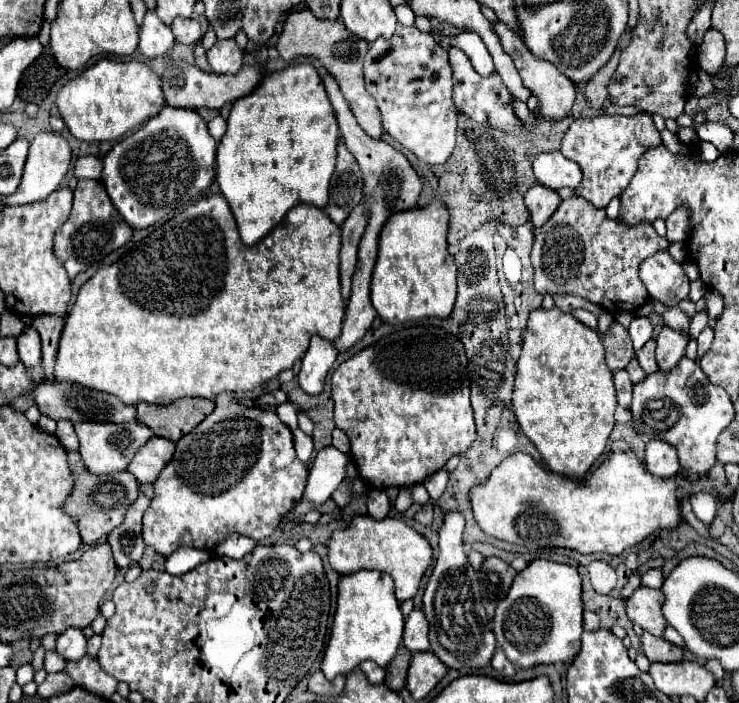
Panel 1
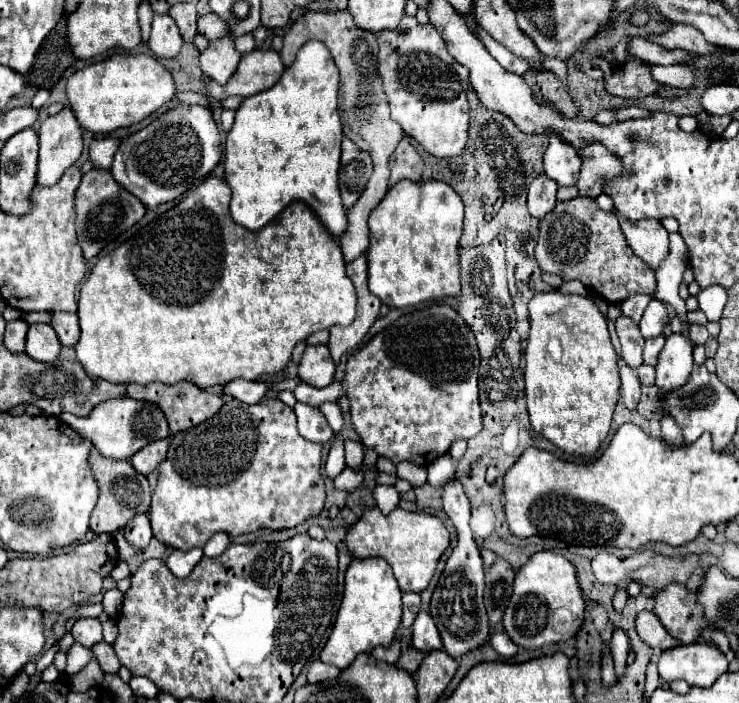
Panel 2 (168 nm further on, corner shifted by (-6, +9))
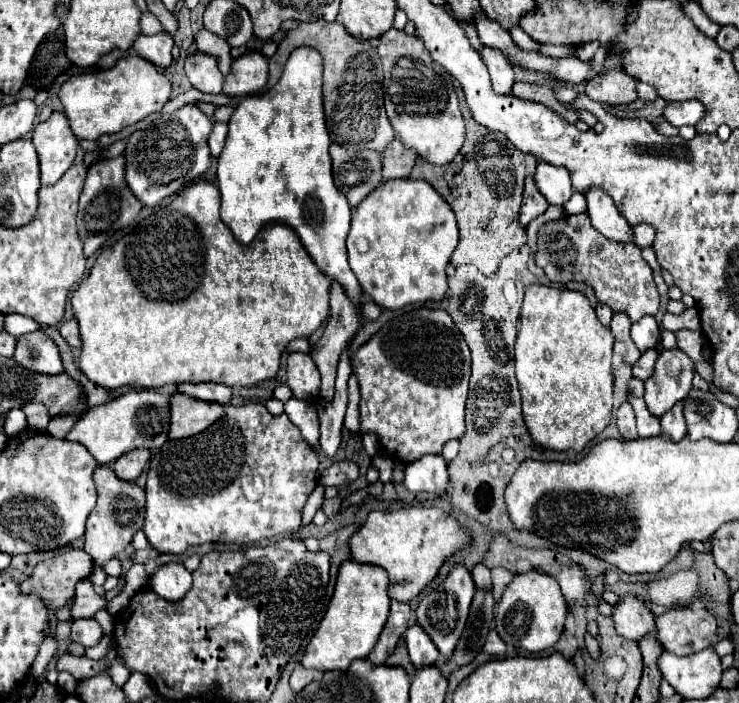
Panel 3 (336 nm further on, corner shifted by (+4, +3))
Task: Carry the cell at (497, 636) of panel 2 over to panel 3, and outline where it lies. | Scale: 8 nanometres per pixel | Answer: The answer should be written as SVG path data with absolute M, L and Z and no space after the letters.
M492 630L492 632L488 634L488 640L486 640L486 644L484 644L484 652L492 654L492 656L502 656L502 654L506 652L506 644L498 638L496 630Z

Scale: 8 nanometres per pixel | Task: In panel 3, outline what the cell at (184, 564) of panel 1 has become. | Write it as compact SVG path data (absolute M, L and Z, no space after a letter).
M164 564L150 576L150 588L166 598L166 600L180 600L192 586L192 576L184 568L184 564Z

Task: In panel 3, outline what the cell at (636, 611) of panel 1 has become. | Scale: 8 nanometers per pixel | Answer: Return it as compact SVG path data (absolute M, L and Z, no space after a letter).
M672 608L656 616L656 636L664 650L686 656L714 646L718 626L706 608Z

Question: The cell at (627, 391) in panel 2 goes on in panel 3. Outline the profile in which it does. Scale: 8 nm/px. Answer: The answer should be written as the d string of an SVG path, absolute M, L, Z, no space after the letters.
M624 402L624 404L616 410L616 424L618 424L620 434L622 434L626 440L638 438L638 434L636 434L636 418L634 418L634 410L632 410L630 402Z

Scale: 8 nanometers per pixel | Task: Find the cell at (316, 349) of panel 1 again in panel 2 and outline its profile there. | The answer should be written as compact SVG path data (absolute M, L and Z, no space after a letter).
M306 346L302 360L300 360L300 380L316 386L316 388L324 388L334 381L336 366L328 354L328 346Z

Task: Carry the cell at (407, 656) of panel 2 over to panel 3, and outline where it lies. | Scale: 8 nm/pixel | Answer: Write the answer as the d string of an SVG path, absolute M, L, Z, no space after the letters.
M404 640L398 642L394 654L386 660L386 664L388 664L388 666L400 666L400 668L404 668L408 676L414 676L414 672L416 672L414 664L412 664L410 658L408 658L408 652L406 652L406 646L404 646Z

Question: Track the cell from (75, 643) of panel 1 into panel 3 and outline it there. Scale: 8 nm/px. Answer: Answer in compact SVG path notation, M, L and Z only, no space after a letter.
M88 618L88 620L76 620L74 624L72 624L72 634L70 634L70 638L72 638L72 642L76 642L76 644L82 644L84 648L90 648L90 646L94 646L94 644L98 644L100 642L100 638L102 638L102 628L100 628L100 624L94 620L94 618Z

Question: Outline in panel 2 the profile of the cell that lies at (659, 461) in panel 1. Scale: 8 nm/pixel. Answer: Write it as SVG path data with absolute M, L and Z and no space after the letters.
M666 414L662 418L662 440L666 444L672 444L672 446L678 446L684 442L682 430L680 430L680 426L676 426L676 420L670 414Z

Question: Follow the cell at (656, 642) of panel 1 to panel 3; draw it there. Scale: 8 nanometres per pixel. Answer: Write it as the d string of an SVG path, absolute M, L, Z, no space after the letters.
M636 596L620 598L620 602L614 606L612 618L616 624L616 632L626 640L640 642L642 638L656 632L652 612L646 608L646 602L638 600Z

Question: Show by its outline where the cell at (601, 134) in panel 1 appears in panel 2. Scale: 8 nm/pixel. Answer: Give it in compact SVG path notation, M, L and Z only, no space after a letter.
M600 144L586 146L578 182L580 196L596 198L598 194L602 194L604 182L616 178L618 174L620 174L620 160L614 154L608 154L608 150L604 150L604 146Z

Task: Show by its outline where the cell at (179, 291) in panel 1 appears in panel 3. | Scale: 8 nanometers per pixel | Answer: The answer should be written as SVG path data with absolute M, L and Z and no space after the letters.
M200 180L188 188L184 188L176 198L166 206L148 216L146 220L138 222L138 226L120 238L116 244L104 248L104 252L98 256L94 266L90 268L90 274L80 282L78 290L72 296L72 310L74 318L78 320L80 326L80 340L82 340L82 350L78 358L78 366L90 382L104 386L108 390L116 390L122 386L138 386L138 388L160 388L166 384L198 384L198 382L218 382L226 384L232 388L242 388L242 386L254 386L262 380L270 380L276 376L280 368L280 354L288 346L288 342L296 338L308 338L314 334L330 314L328 306L328 294L330 294L330 278L314 264L306 248L302 246L298 234L280 222L266 224L258 236L246 246L234 240L230 228L220 220L220 192L218 186L206 180Z

